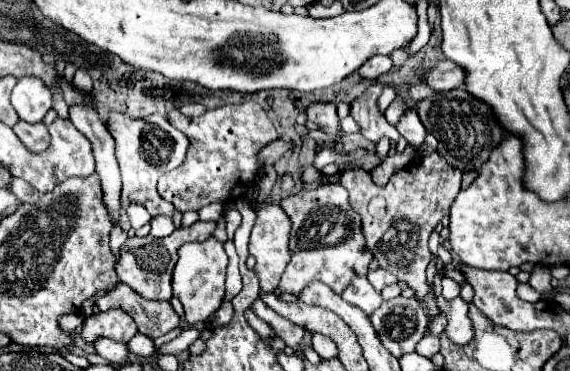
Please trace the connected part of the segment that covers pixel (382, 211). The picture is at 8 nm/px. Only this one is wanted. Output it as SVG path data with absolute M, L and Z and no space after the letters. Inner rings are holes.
M438 152L422 156L416 164L396 172L384 188L376 186L364 170L342 172L340 184L344 184L350 192L350 206L362 218L368 250L380 262L380 268L396 274L398 280L404 280L412 290L416 290L416 298L420 298L420 302L428 292L426 266L432 260L428 238L438 222L448 214L448 206L462 186L462 174L464 170L450 166ZM384 234L386 240L382 238Z

